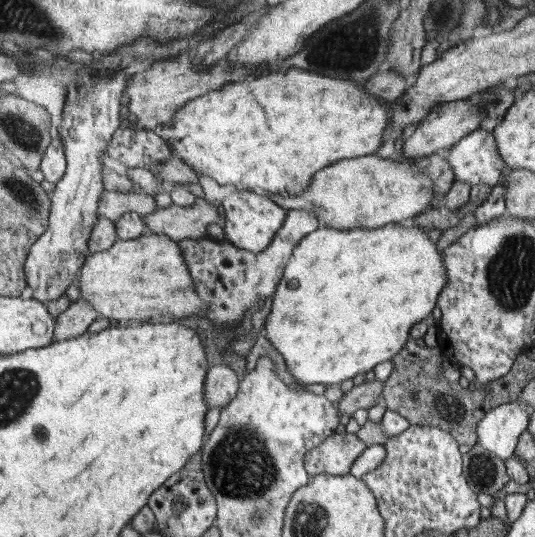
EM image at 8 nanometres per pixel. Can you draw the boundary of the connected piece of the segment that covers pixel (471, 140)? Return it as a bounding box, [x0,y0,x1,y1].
[446,129,506,188]

